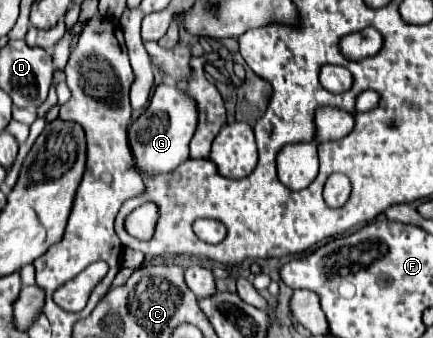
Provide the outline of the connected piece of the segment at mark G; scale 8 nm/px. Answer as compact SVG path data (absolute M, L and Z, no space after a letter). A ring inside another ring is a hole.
M161 83L155 89L145 113L133 123L129 133L137 167L145 169L147 173L169 173L171 169L177 169L183 161L189 159L189 141L195 133L197 119L199 107L189 97L189 93L183 87Z

